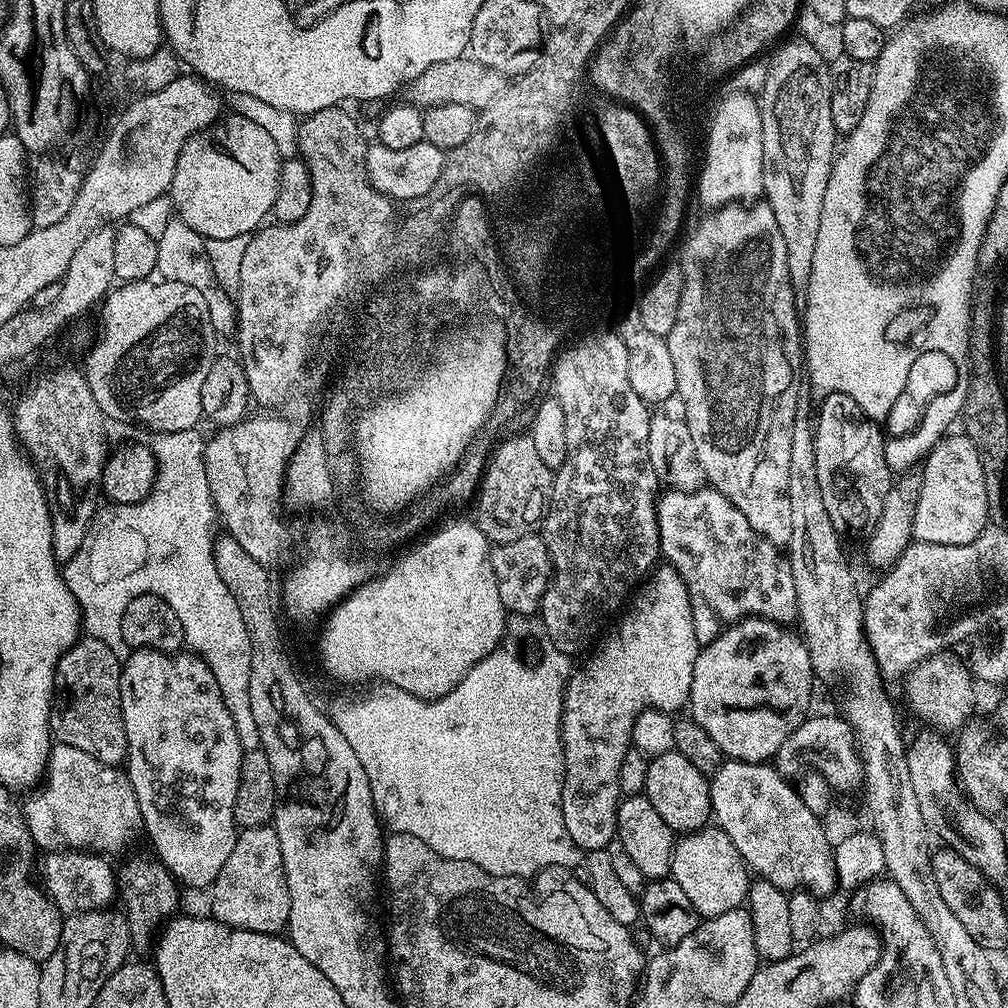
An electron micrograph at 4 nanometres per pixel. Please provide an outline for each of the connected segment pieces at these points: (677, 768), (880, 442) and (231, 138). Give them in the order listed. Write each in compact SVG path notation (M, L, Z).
M676 749L651 757L647 768L644 795L662 820L676 834L696 832L705 827L711 817L712 799L709 797L709 779L688 758Z
M832 392L823 397L818 404L816 425L816 461L818 462L818 486L822 486L822 502L826 502L826 514L834 522L837 532L848 536L871 534L882 514L882 502L890 494L894 473L888 467L885 433L880 433L881 425L871 420L867 414L850 398L841 392Z
M239 114L232 115L225 115L215 124L193 134L185 142L178 154L178 162L172 179L170 203L175 215L182 222L186 222L190 230L204 237L205 241L235 236L247 237L257 231L271 213L274 194L278 190L278 170L281 158L277 147L274 146L274 139L270 138L270 135L250 118Z

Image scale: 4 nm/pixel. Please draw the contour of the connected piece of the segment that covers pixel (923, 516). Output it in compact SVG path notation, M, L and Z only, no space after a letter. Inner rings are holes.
M963 434L945 435L928 453L922 464L922 494L918 494L918 510L914 510L913 541L950 543L962 546L972 543L985 527L988 519L986 478L974 442Z

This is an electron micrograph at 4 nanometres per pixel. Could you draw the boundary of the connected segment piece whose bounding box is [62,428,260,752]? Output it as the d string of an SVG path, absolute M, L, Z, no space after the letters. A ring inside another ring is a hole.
M187 428L177 432L157 432L151 437L150 447L156 459L156 481L151 494L146 499L138 501L137 504L112 504L107 506L108 508L101 507L92 518L92 525L88 527L88 533L82 542L82 546L74 554L74 558L70 558L63 565L62 575L64 585L68 587L75 600L83 631L91 639L100 640L106 646L110 646L112 653L118 657L123 657L126 652L124 639L120 633L120 619L129 602L139 596L157 596L159 600L166 602L166 606L170 606L170 610L176 615L182 626L185 645L201 660L204 660L206 666L210 668L210 674L214 674L214 682L218 682L218 690L226 702L226 710L230 710L230 718L234 718L234 730L238 730L238 742L243 746L245 752L255 752L260 748L260 735L258 734L258 726L254 726L254 713L250 711L250 634L246 634L246 622L242 622L242 610L238 610L238 602L234 598L234 594L230 594L226 582L222 582L214 562L212 527L217 527L218 517L216 515L216 503L212 500L210 486L206 482L206 470L204 469L204 445L206 440L205 437L200 437L198 433L199 431L196 428Z

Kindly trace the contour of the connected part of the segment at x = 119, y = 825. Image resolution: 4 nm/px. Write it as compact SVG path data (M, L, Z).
M58 743L51 745L42 786L37 787L32 794L25 804L23 802L22 813L25 825L32 835L33 845L37 849L44 848L45 853L61 850L91 850L96 854L120 852L135 842L136 831L139 833L142 828L138 798L134 794L134 786L130 786L127 771L120 766L98 762L98 758L90 758L90 754L77 750L75 746Z

